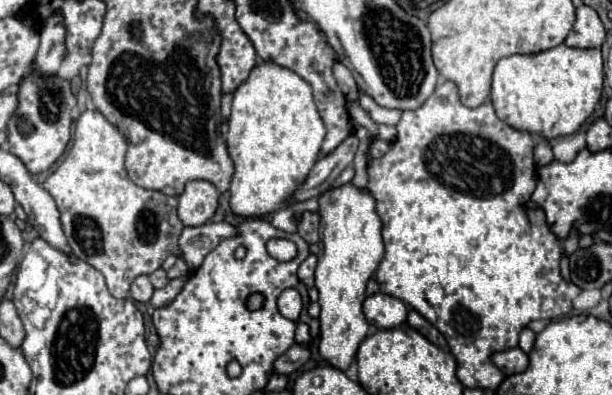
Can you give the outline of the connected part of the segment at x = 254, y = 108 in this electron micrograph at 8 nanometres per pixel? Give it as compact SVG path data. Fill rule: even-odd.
M271 60L257 64L251 70L249 78L233 92L233 108L227 132L227 150L235 164L235 174L229 190L231 210L237 216L251 218L285 208L287 202L291 200L293 190L305 180L305 176L317 162L323 138L325 138L325 126L317 114L311 86L293 70L283 68Z

